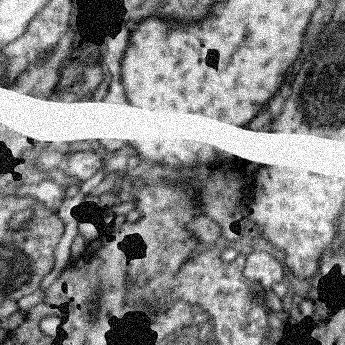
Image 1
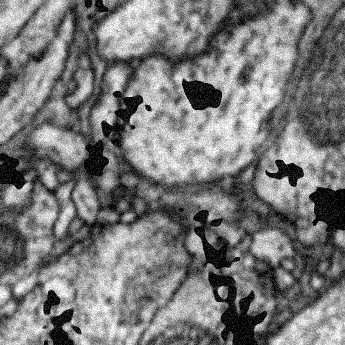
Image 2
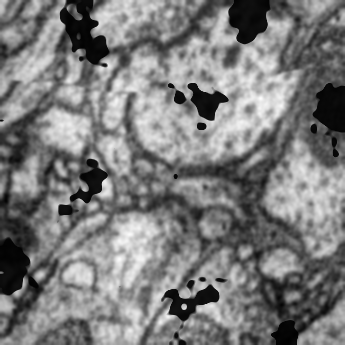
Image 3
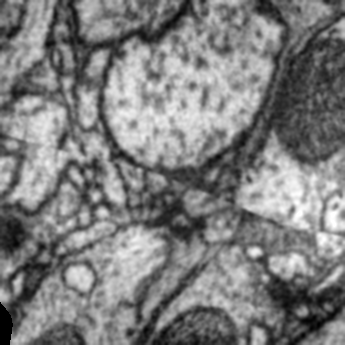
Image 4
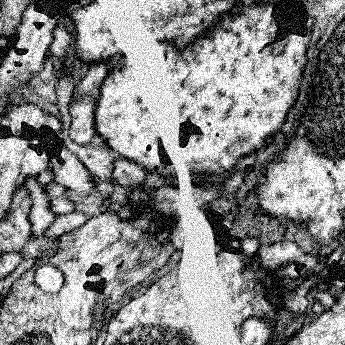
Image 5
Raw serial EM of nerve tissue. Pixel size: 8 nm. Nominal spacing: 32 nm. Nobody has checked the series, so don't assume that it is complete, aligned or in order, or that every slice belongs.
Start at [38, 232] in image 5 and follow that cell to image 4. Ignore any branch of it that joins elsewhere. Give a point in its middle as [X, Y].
[86, 212]

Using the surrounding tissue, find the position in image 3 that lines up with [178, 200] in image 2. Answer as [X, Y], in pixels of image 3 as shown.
[192, 181]

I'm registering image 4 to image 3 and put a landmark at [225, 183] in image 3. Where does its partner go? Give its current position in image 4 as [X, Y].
[201, 182]

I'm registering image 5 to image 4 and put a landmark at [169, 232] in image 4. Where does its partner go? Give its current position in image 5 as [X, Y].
[144, 225]

